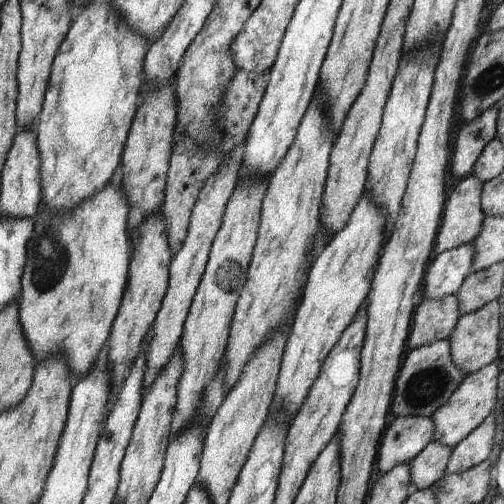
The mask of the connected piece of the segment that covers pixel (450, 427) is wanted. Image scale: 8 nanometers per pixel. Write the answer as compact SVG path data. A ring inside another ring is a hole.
M494 362L462 379L454 394L430 417L435 426L434 441L453 449L493 413L497 401L498 373L499 368Z

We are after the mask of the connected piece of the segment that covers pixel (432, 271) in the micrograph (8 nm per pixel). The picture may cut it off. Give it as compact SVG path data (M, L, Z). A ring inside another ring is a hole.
M468 243L432 257L422 282L424 300L455 295L471 273L474 253L472 244Z

